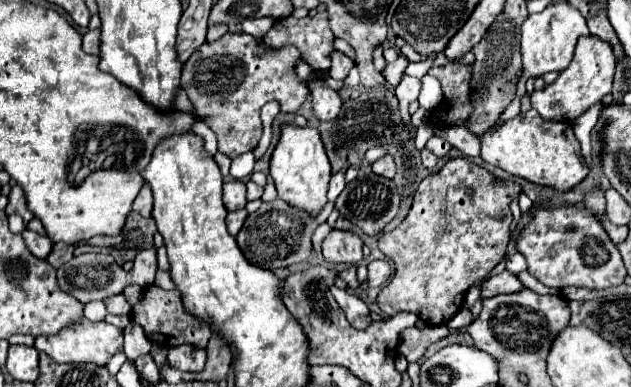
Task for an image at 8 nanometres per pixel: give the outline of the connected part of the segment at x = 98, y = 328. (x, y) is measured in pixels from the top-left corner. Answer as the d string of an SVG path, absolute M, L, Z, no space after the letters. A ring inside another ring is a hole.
M80 318L78 322L72 322L70 326L62 328L58 334L38 336L34 342L34 348L40 352L46 352L56 362L68 362L68 364L80 364L80 362L94 362L98 366L108 364L108 360L122 350L122 330L106 324L106 322L90 322L88 318Z

